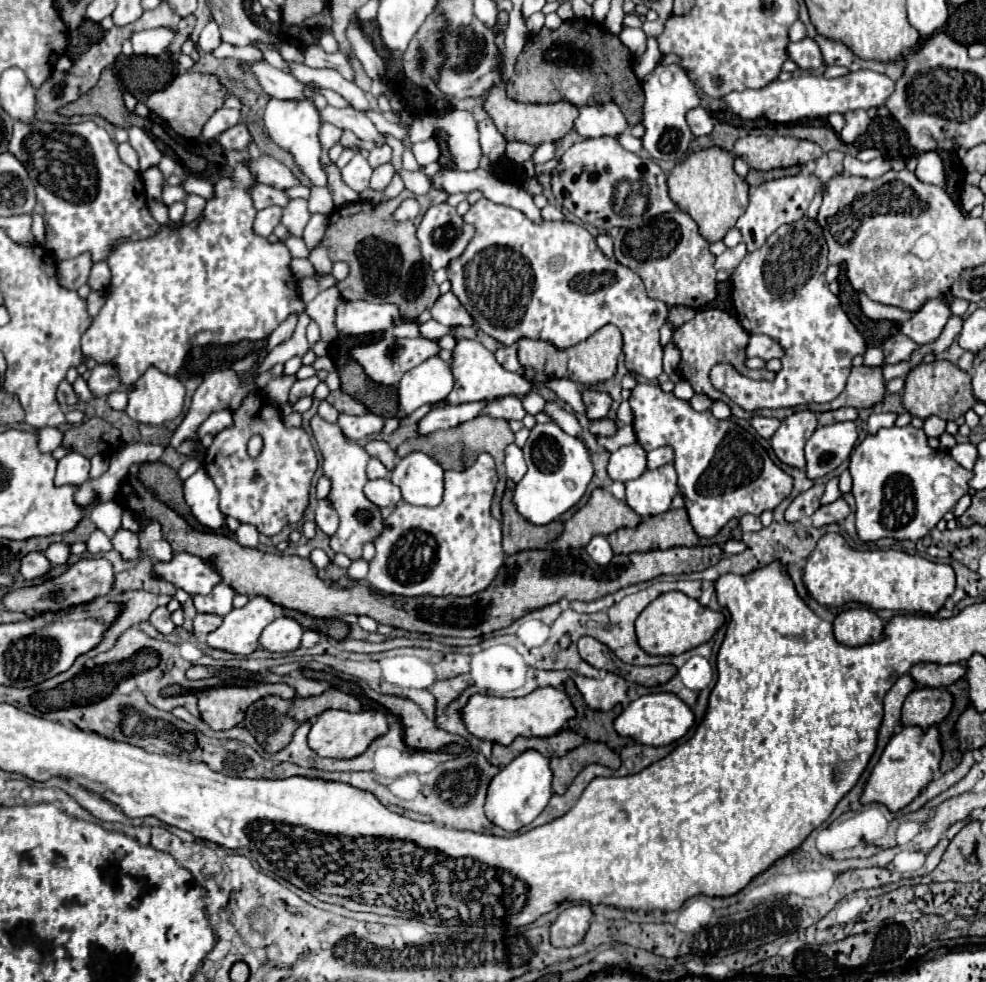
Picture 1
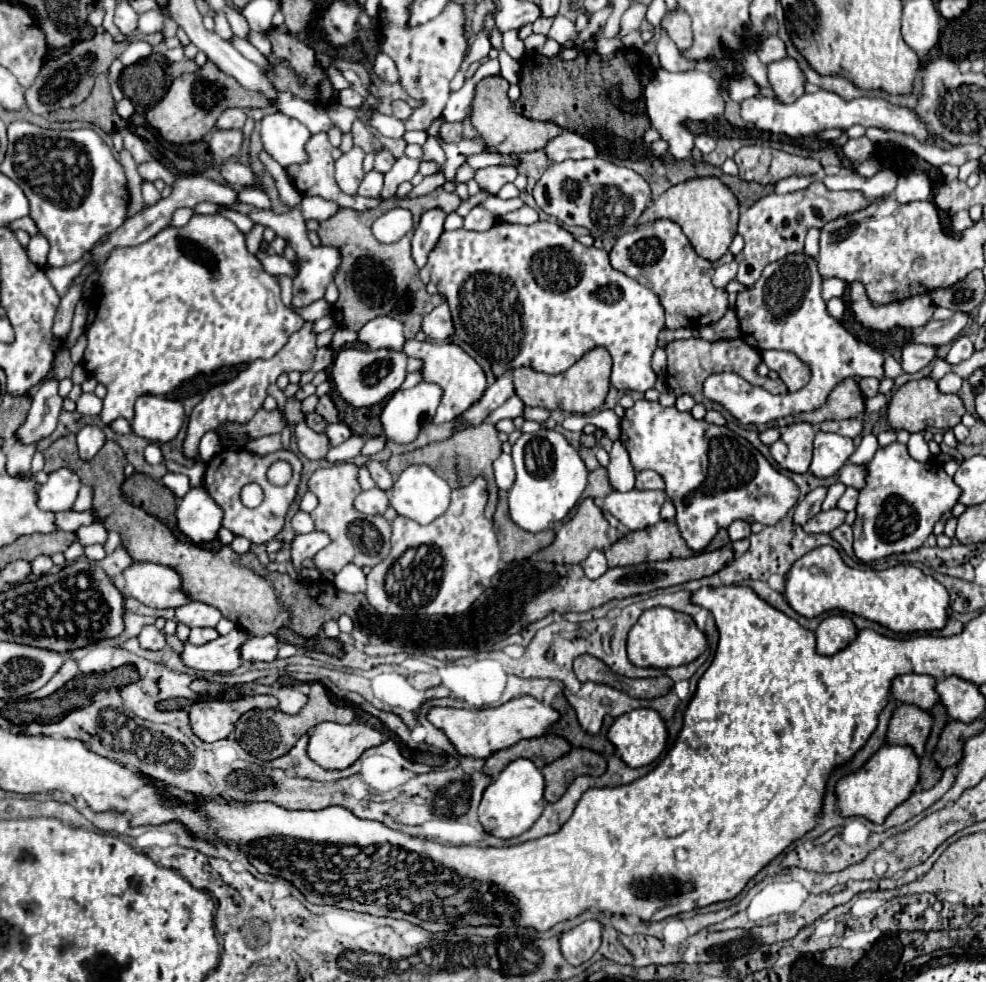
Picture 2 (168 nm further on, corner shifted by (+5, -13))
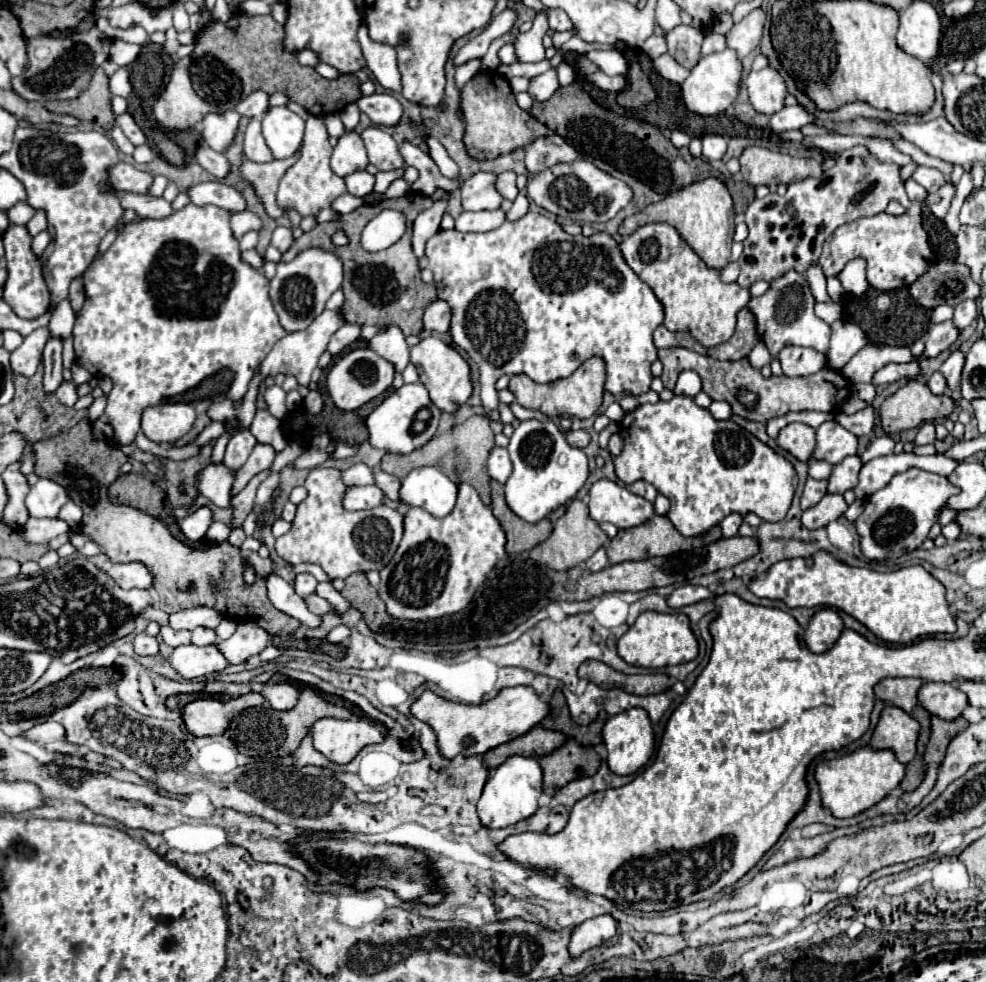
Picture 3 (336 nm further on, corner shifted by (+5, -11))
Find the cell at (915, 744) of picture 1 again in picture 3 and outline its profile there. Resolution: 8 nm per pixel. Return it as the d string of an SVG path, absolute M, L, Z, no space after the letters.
M869 746L859 748L853 754L821 760L815 766L815 780L819 784L821 802L835 818L855 816L881 802L889 790L899 786L903 776L905 766L893 758L891 750L869 750Z

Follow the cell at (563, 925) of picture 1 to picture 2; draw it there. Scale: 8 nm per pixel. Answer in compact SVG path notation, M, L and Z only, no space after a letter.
M587 920L587 922L563 932L559 936L559 946L561 946L561 954L565 956L565 960L573 966L583 964L585 954L589 960L601 944L601 928L603 926L597 920Z

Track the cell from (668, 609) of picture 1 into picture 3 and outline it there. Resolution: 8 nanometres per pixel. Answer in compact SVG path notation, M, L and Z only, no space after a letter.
M643 612L637 622L619 638L617 654L633 666L643 668L663 668L671 664L691 662L697 656L697 638L691 632L689 618L685 614L661 614L661 612Z

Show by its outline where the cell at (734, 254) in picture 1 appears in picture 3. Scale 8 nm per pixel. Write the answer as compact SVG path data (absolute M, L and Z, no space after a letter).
M729 262L723 270L721 270L721 280L723 282L735 282L737 276L739 276L739 264L737 262Z

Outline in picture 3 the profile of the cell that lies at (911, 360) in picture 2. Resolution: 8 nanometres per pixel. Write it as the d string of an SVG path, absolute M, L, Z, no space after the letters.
M953 320L933 324L933 330L929 330L923 354L929 358L935 358L943 350L947 350L959 336L961 336L961 330L953 324Z

